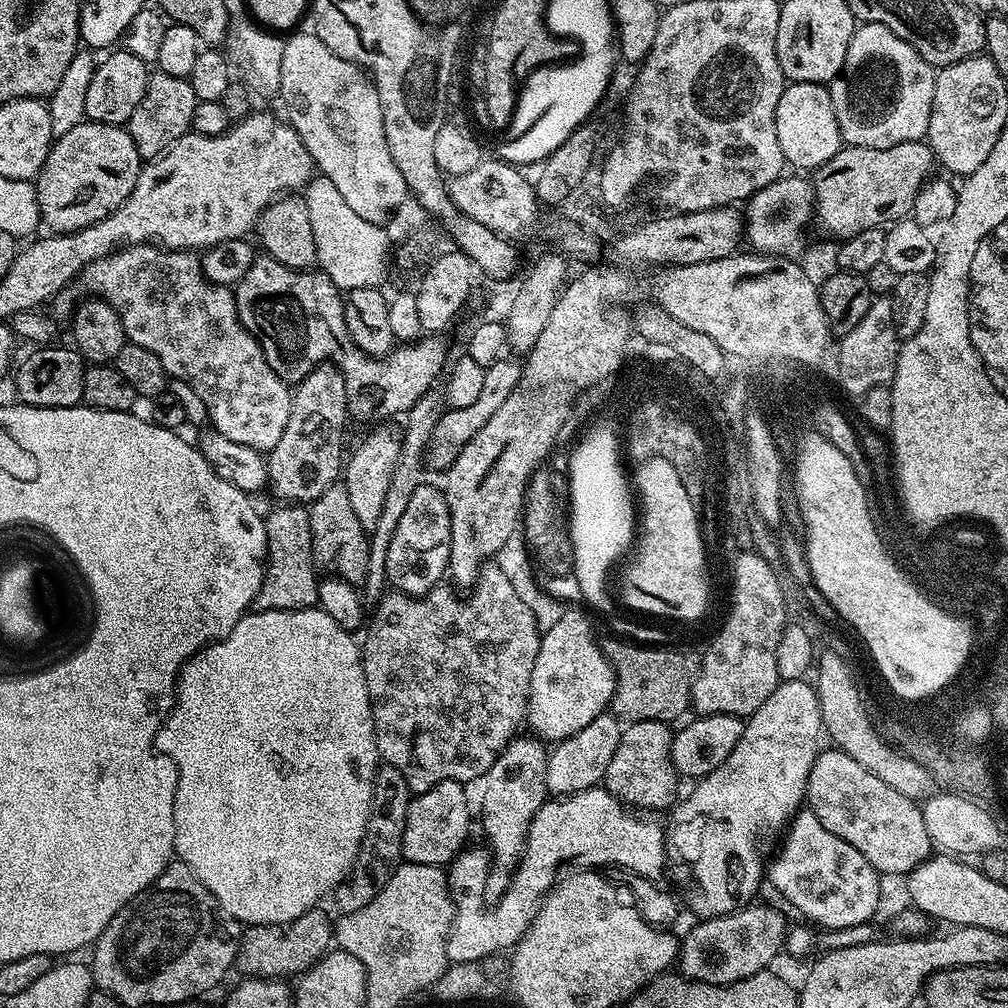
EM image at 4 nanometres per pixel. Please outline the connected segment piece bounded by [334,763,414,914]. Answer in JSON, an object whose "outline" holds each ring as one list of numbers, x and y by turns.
{"outline":[[381,763,376,769,374,778,374,790,372,791,372,809,370,818,366,822,366,834,362,838,362,846,356,855,356,861,348,877,334,889,336,896,337,913,362,910,362,906,370,906,374,898,390,882,394,870,400,867,402,857,402,830,406,830,406,810,408,803,412,801,414,793,408,789,406,778,394,766]]}

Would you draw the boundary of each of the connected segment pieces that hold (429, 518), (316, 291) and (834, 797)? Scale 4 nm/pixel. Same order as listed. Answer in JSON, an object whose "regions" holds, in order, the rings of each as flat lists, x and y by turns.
{"regions":[[[425,482,414,490,406,511,390,538,390,550,386,554,388,583,395,591,408,596,424,596,431,588,445,579,450,558,450,506,444,496,443,487,436,488]],[[264,254,242,274,234,291,236,308,243,314,245,325,260,341,264,357,278,378,295,386,320,363,331,361,345,379,348,410,353,417,407,413,445,371,444,359,448,352,440,341,443,339,436,334,401,343,383,358,367,356,358,350,346,330,345,297,325,272,287,268,273,256]],[[832,746,821,751,808,779,807,807,842,842,850,842,877,872,888,876,907,877,933,855,934,845,926,832,923,807,917,801,898,794,886,786,878,774,870,774,866,766,854,762,850,754]]]}

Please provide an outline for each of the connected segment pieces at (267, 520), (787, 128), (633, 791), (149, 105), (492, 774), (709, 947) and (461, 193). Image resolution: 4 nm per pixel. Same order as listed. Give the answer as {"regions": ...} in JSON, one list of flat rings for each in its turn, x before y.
{"regions":[[[281,503,264,516,264,529,268,539,264,581,254,601,257,612,293,612,299,608,317,607,317,565,312,559,312,535,310,534,310,514,308,508,299,503]],[[792,82,787,85,778,98,776,111,776,129,778,130,778,146,782,146,782,154,793,169,809,168,815,170,830,162,834,154,842,147,838,118,834,114,834,102,831,91,825,85,810,82]],[[631,721,620,733,618,750,614,750,610,766,606,766,603,787,607,788,610,795,618,797,621,804,636,810,671,809,677,803,676,791,680,788,679,782,681,783,672,761,673,735,671,727,665,721]],[[153,71,148,78,146,94,142,94,142,102,134,110,127,122,130,138,134,138,134,146,138,150,141,161,151,162,161,156,178,138,182,138,192,127,196,95,187,78]],[[517,738,510,741,506,750,494,762,494,766,490,766,490,770,482,777,482,785,484,784,484,793,480,796,480,808,478,804,478,816,484,819,484,832,488,835,486,841,487,847,491,852,491,868,486,878,485,897,498,898,505,890,512,885,514,869,519,865,521,853,526,848,526,837,528,828,532,824,534,814,541,808,549,795,546,786,546,766,548,765,549,749,546,747,545,741,539,738,531,738,532,740,523,740]],[[744,906,726,916,701,919,678,948,678,968,690,980,707,984,733,984,765,971,785,947,790,924,776,908]],[[484,158,478,166,474,166,474,170,451,177,447,181,448,193,463,216,482,222,482,226,492,232,505,238,528,236,539,230,542,208,537,201,533,181,527,180,520,172,523,171,515,164,499,158]]]}

